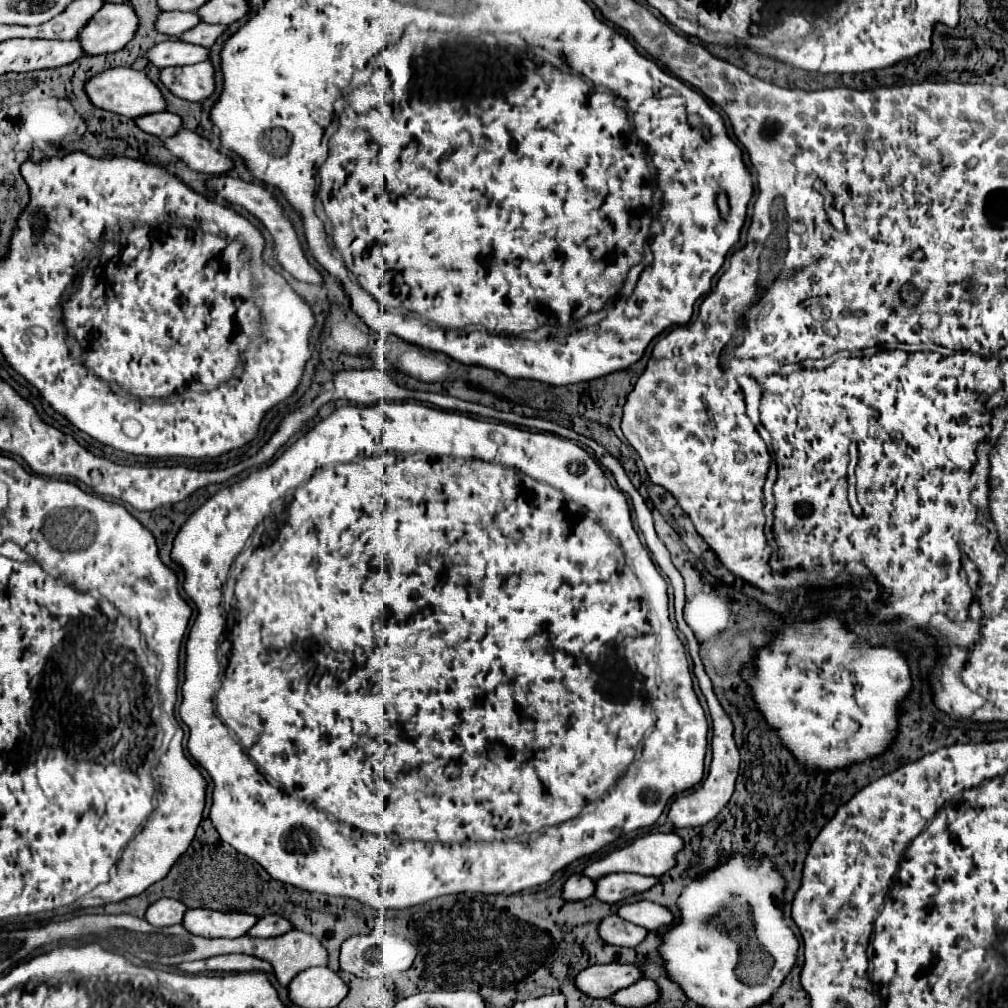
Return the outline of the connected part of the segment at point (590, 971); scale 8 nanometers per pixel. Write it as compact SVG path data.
M603 964L589 966L575 976L575 986L589 998L609 998L617 990L635 984L641 970L631 964Z

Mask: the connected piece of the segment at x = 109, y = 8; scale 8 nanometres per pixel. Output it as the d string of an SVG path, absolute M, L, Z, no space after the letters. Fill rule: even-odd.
M105 4L103 10L95 12L95 18L87 22L87 28L79 30L77 42L83 44L83 52L111 54L121 50L135 34L137 16L131 6L125 4Z

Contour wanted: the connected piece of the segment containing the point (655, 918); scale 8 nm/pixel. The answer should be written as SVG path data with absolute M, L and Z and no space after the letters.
M639 900L639 902L633 902L633 904L623 904L617 910L617 914L623 920L633 922L637 926L643 926L647 930L655 930L659 926L665 926L665 924L673 922L673 914L665 906L659 906L659 904L649 902L649 900Z

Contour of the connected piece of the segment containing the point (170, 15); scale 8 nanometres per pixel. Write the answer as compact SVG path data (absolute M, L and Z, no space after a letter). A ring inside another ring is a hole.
M161 12L155 20L155 30L159 30L165 36L177 38L191 26L197 26L201 20L195 12Z

